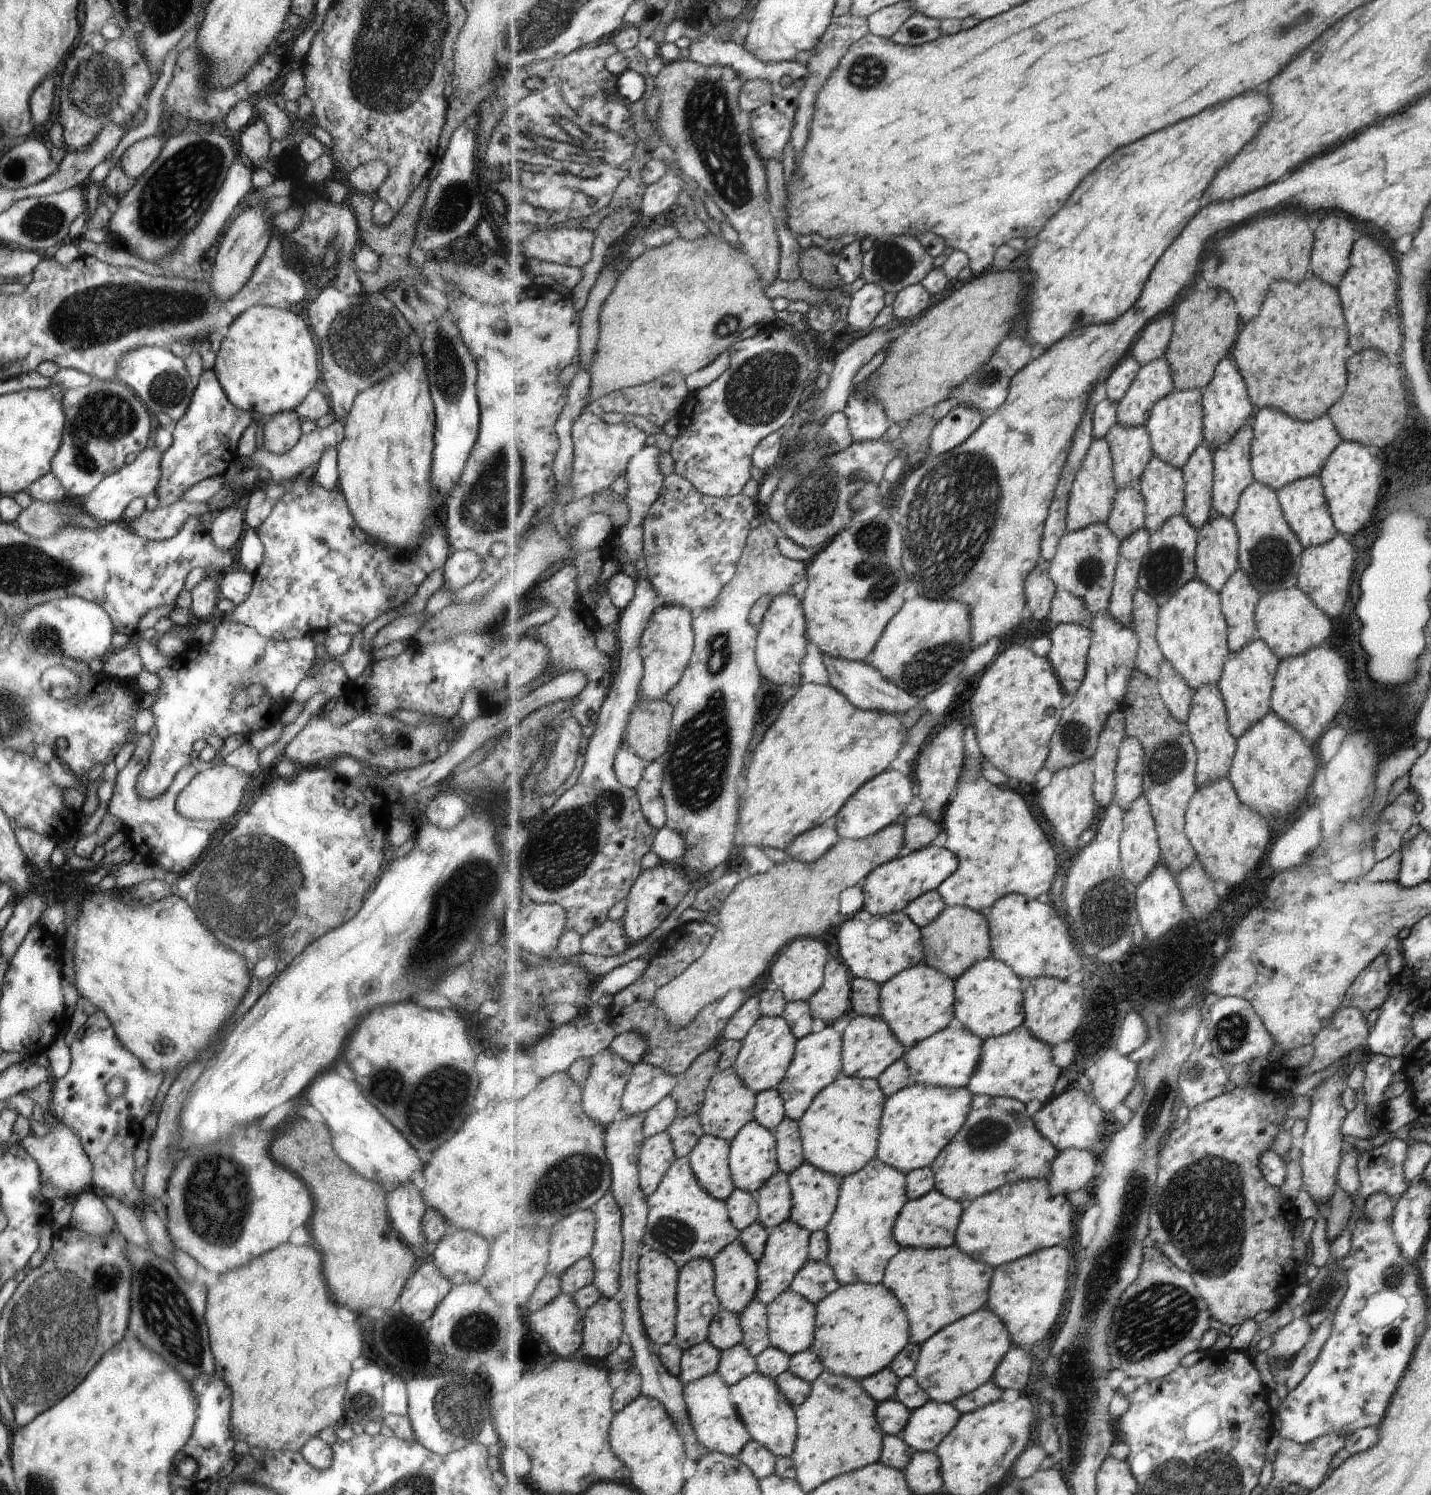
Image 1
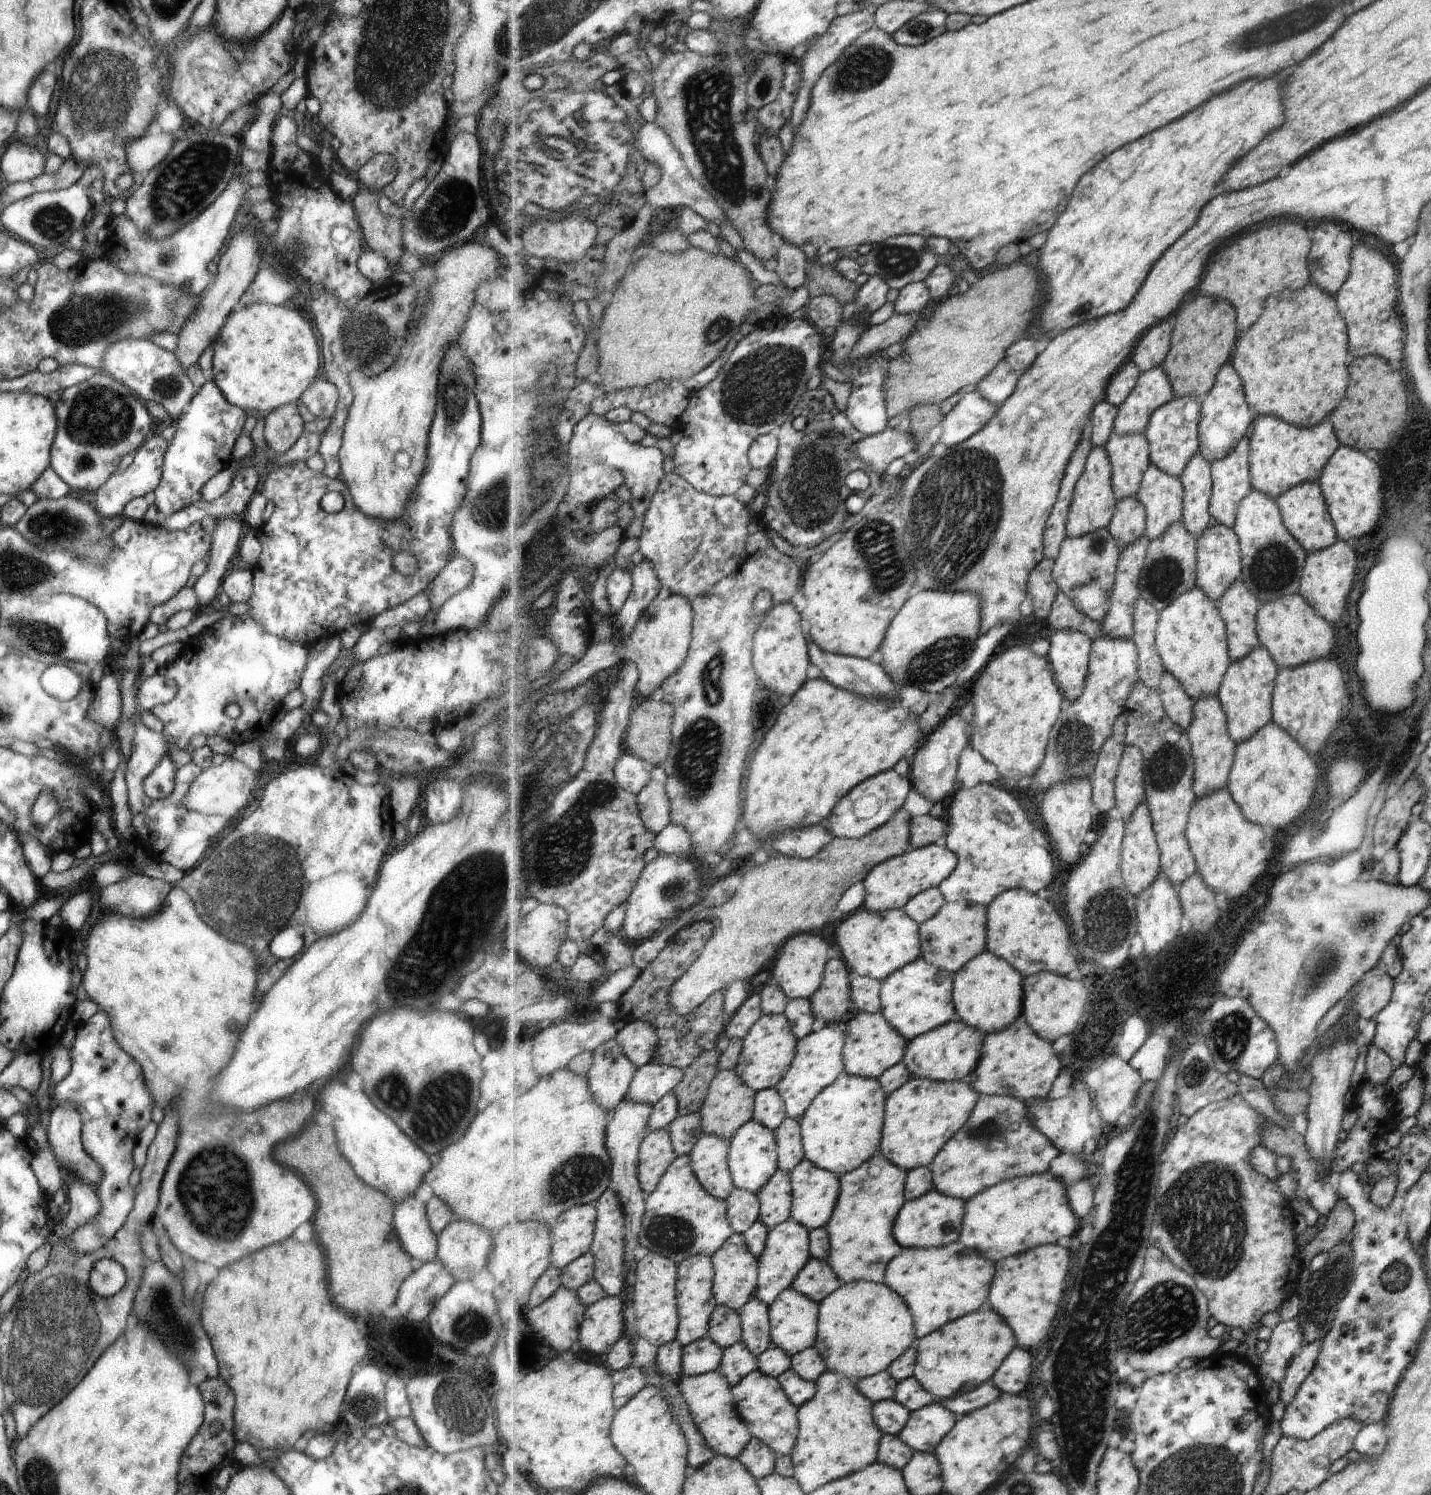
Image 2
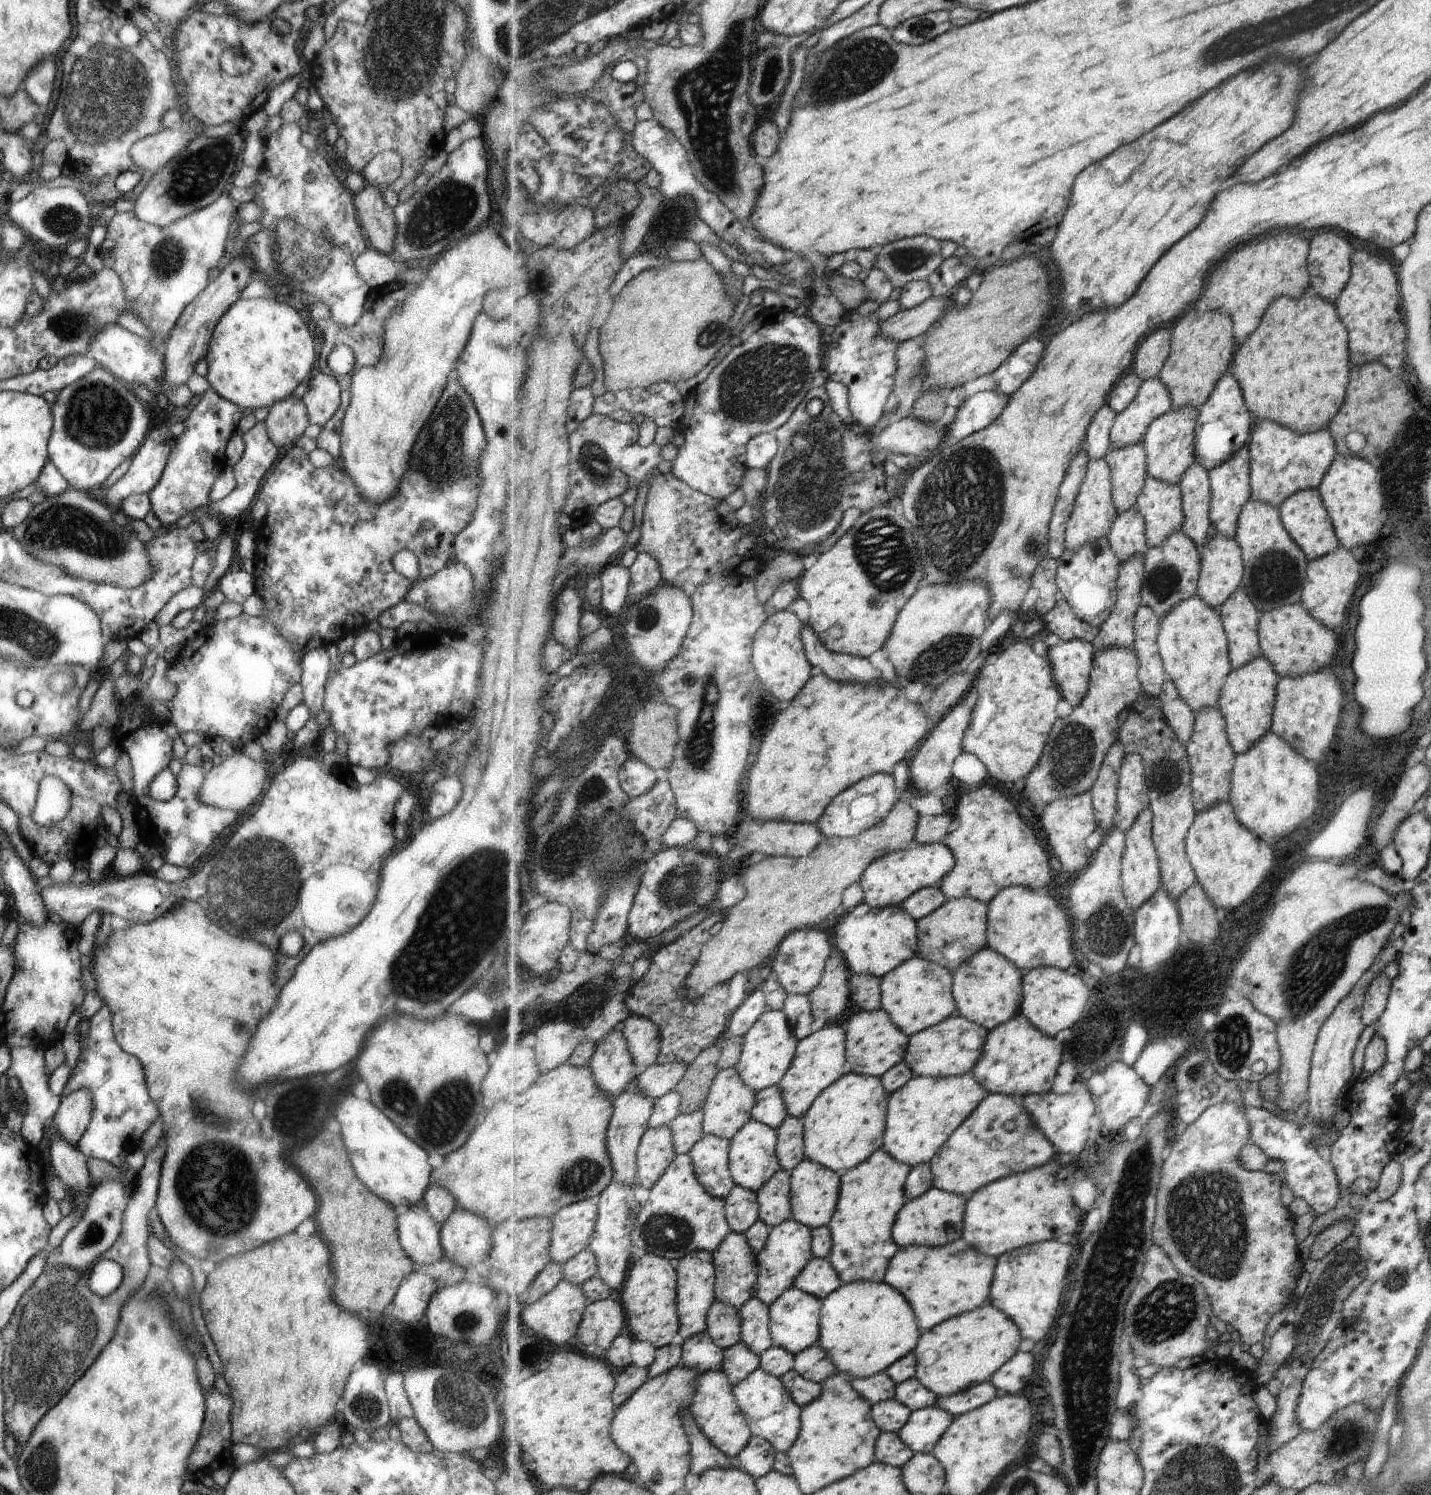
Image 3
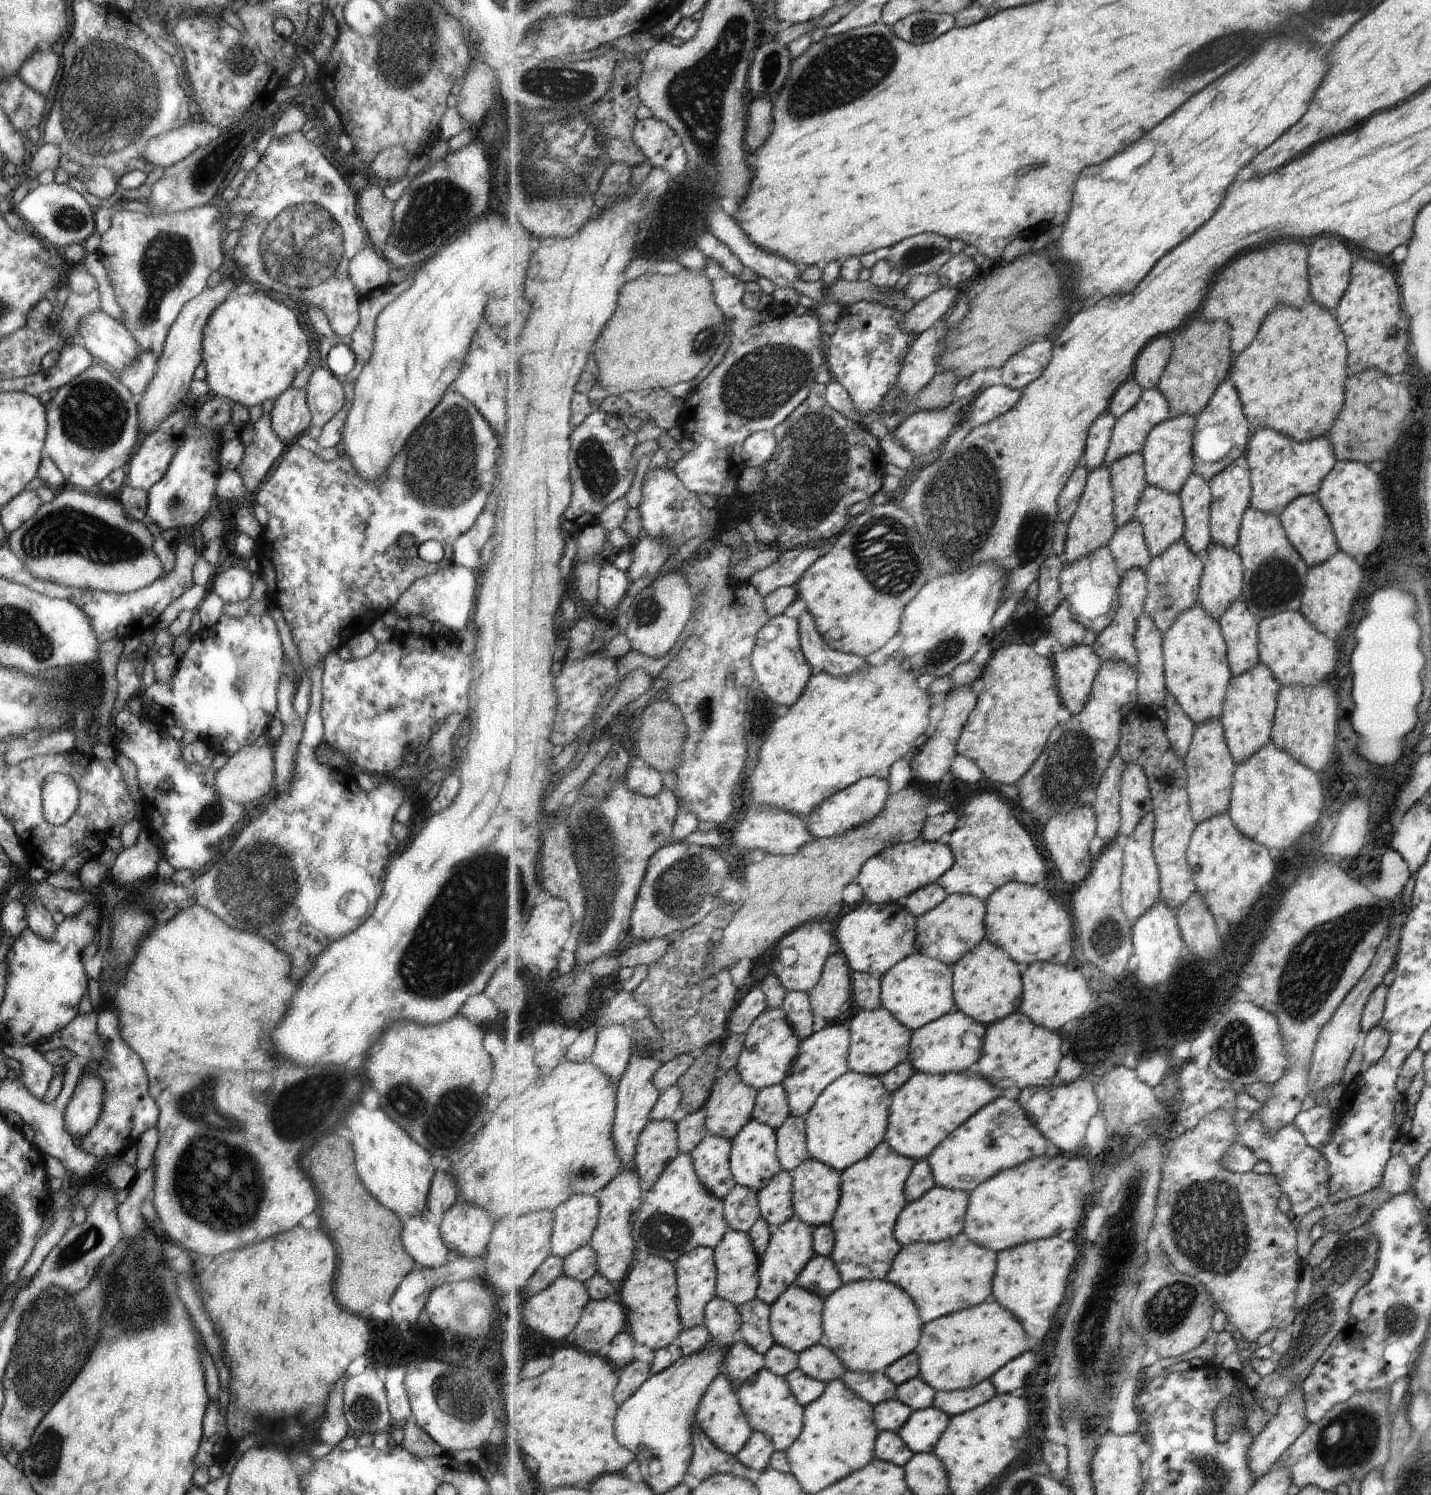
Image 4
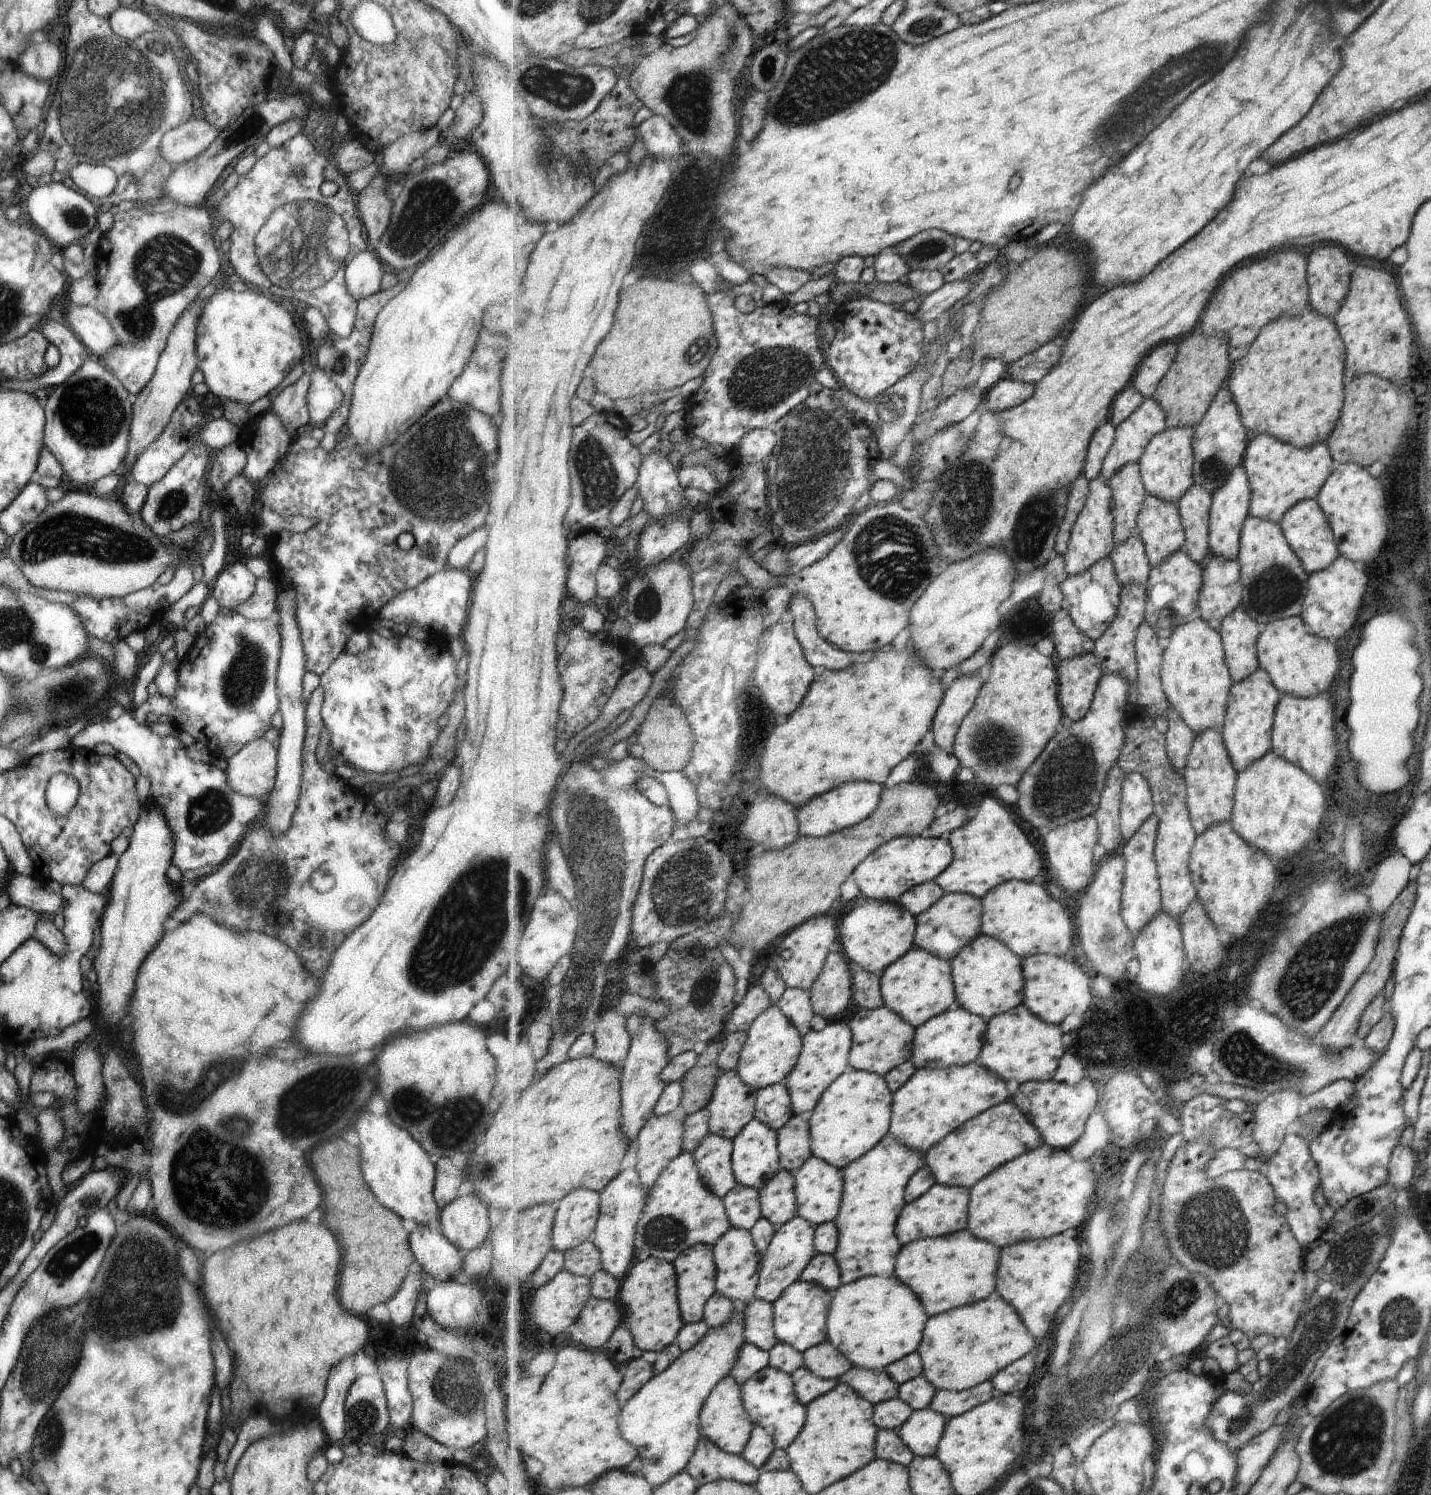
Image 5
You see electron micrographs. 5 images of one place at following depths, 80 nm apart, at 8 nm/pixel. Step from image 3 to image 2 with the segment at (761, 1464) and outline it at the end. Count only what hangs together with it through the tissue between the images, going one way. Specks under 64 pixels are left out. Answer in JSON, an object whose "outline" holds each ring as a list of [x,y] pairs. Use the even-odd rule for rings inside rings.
{"outline":[[[753,1436],[753,1440],[737,1459],[755,1475],[755,1478],[760,1479],[776,1472],[778,1455],[776,1450]]]}

